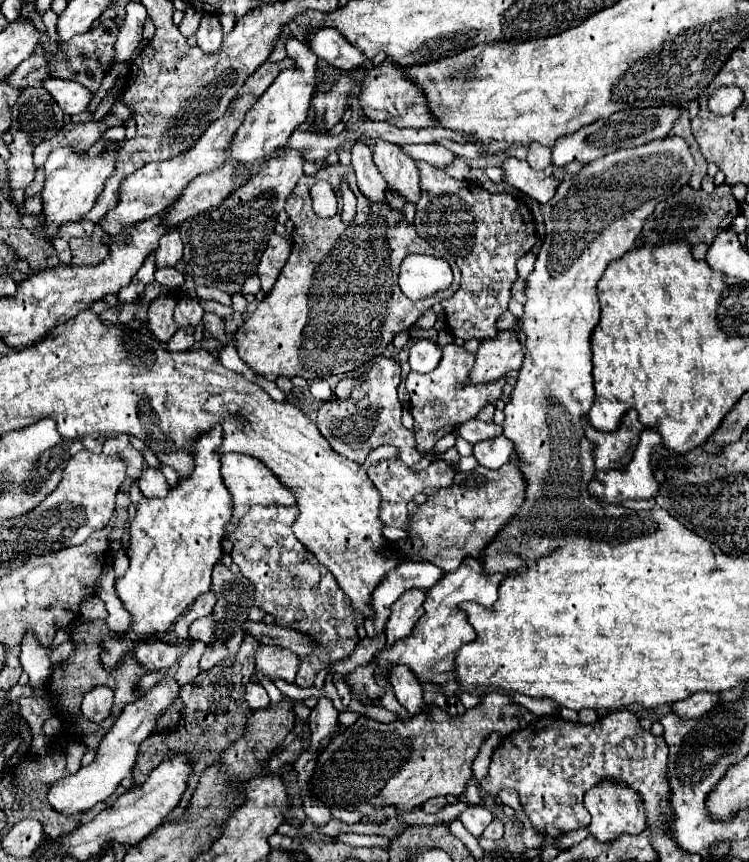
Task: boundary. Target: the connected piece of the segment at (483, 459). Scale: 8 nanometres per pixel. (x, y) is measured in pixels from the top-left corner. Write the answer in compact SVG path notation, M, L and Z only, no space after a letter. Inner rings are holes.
M504 435L474 445L474 457L478 459L480 465L488 469L500 469L504 463L508 463L512 453L514 453L514 445L510 445L510 439L506 439Z

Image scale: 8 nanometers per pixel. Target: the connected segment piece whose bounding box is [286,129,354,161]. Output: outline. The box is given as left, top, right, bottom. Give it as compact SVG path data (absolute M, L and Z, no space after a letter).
M296 129L286 147L302 149L304 155L306 155L306 161L324 161L328 157L330 149L336 149L346 139L354 139L354 137L350 137L348 133L342 133L338 137L330 137L328 133L326 135L316 135L316 133Z

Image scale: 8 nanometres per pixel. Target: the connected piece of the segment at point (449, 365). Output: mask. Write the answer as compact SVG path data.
M448 343L446 347L442 347L442 359L440 359L440 363L438 363L438 367L434 371L430 371L426 375L414 373L414 371L408 373L406 389L408 389L408 395L410 395L410 411L412 411L412 417L414 417L414 435L416 435L416 449L418 451L432 453L433 447L439 439L448 433L452 433L460 423L474 419L486 403L490 403L490 401L494 401L496 397L502 395L504 379L494 381L494 383L486 383L486 385L468 385L468 373L470 373L470 369L474 365L474 359L476 357L472 353L468 353L464 347Z

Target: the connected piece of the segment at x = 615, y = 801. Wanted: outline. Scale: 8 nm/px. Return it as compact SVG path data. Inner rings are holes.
M600 781L594 789L590 789L590 793L586 793L584 807L592 815L592 823L588 825L588 829L598 841L612 841L620 833L638 835L646 829L646 811L644 811L642 797L636 791L632 791L628 785Z

